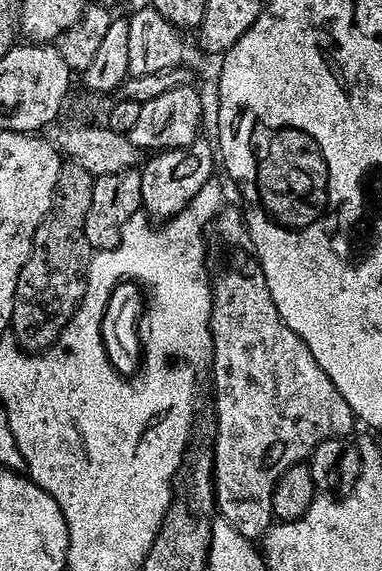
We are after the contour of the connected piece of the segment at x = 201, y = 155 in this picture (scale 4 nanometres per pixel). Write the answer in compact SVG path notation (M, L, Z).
M199 139L183 149L163 149L155 152L140 169L140 195L142 196L142 209L145 216L150 219L162 217L169 219L175 217L180 211L188 207L188 203L214 176L216 169L216 149L205 139Z

